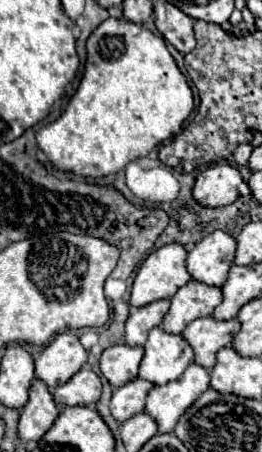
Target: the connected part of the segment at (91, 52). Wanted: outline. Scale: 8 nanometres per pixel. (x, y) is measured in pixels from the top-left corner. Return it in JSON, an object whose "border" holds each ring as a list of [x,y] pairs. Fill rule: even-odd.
{"border":[[[110,17],[102,25],[98,25],[98,29],[94,29],[94,33],[86,41],[84,75],[68,107],[64,109],[64,115],[54,123],[44,125],[36,133],[36,141],[58,171],[98,179],[110,173],[118,173],[130,161],[148,155],[156,145],[174,137],[182,129],[182,123],[188,119],[192,109],[192,89],[188,87],[172,55],[168,53],[164,39],[150,33],[142,25]]]}

